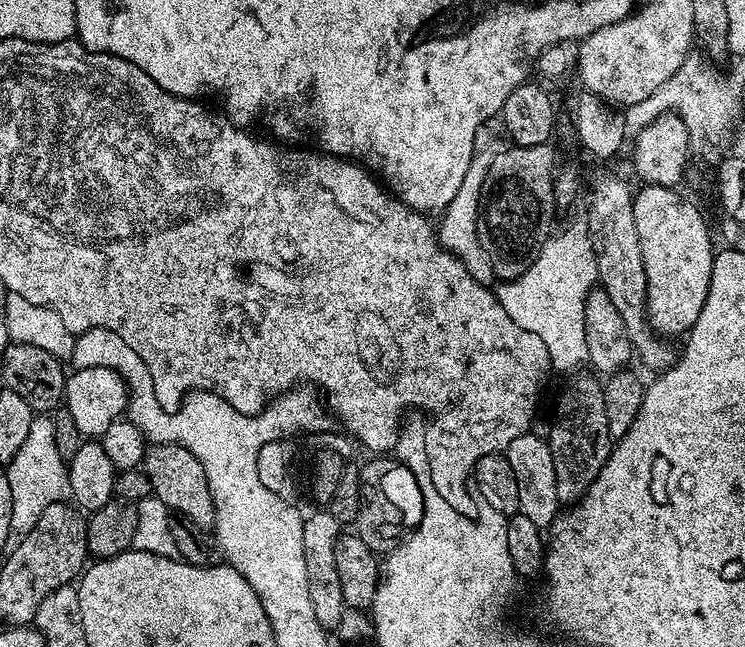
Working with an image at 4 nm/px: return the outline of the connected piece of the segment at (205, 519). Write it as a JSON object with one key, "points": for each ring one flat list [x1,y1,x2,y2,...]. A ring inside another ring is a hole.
{"points":[[152,444,149,449,149,452,147,449,143,453,142,469,148,478,151,495,161,499,173,513,192,519,201,529,211,529,216,522,216,511,206,482,206,472,202,470,198,458,177,444]]}

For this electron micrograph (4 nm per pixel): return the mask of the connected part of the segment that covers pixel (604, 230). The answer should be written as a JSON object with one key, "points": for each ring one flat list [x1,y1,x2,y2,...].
{"points":[[600,176,592,184,592,193,588,196,588,220,586,227,588,237,592,239,592,249,596,255,596,275,598,284,610,296,610,300,621,312,622,322,625,323,626,334,632,344,635,355,648,368,663,370,671,368,678,359,678,348,671,339,665,338,652,330,648,323,648,295,646,294,646,266,642,262,642,242,638,242,638,226,634,226,634,206,632,205,633,189,628,189,624,180,616,176]]}

